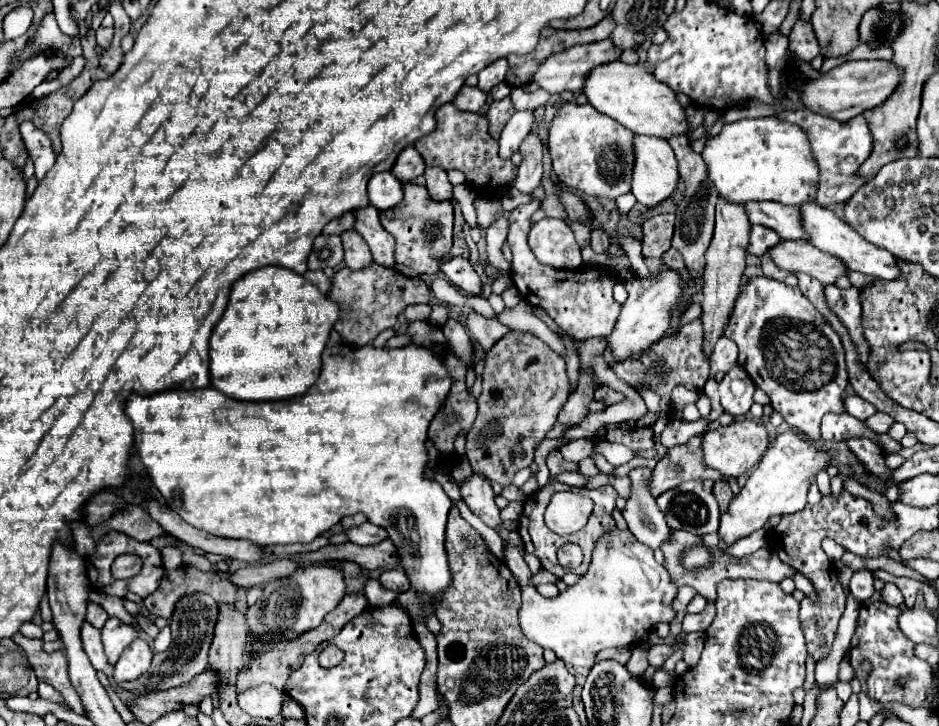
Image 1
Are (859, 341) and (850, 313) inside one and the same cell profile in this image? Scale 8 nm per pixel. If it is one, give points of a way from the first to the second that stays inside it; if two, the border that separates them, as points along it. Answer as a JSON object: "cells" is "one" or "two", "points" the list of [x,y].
{"cells":"one","points":[[852,327]]}

